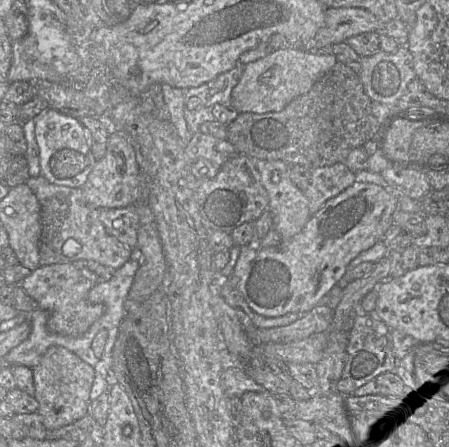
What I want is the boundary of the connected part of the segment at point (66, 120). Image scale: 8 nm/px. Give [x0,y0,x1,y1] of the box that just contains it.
[35,108,90,184]

